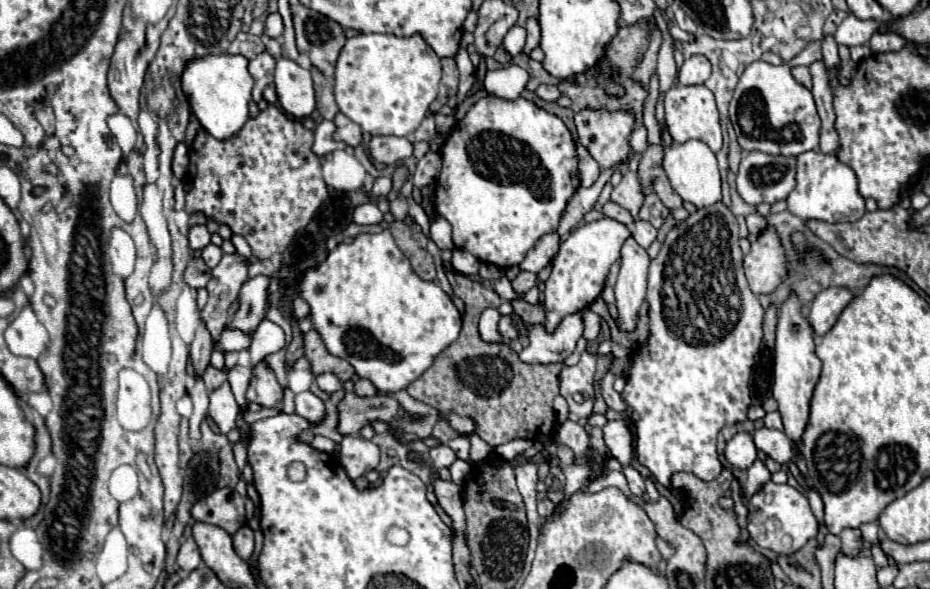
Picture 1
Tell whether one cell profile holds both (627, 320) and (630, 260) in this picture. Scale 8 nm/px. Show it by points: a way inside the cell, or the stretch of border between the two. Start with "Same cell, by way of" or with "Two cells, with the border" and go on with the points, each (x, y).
Same cell, by way of (624, 290)

